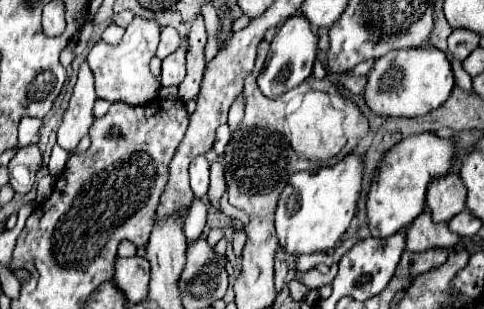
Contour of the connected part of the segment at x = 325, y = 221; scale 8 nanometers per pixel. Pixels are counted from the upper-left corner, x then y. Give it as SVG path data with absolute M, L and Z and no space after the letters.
M349 154L335 166L293 174L275 214L275 234L279 246L291 256L331 250L355 218L355 206L361 192L361 172L363 158Z

